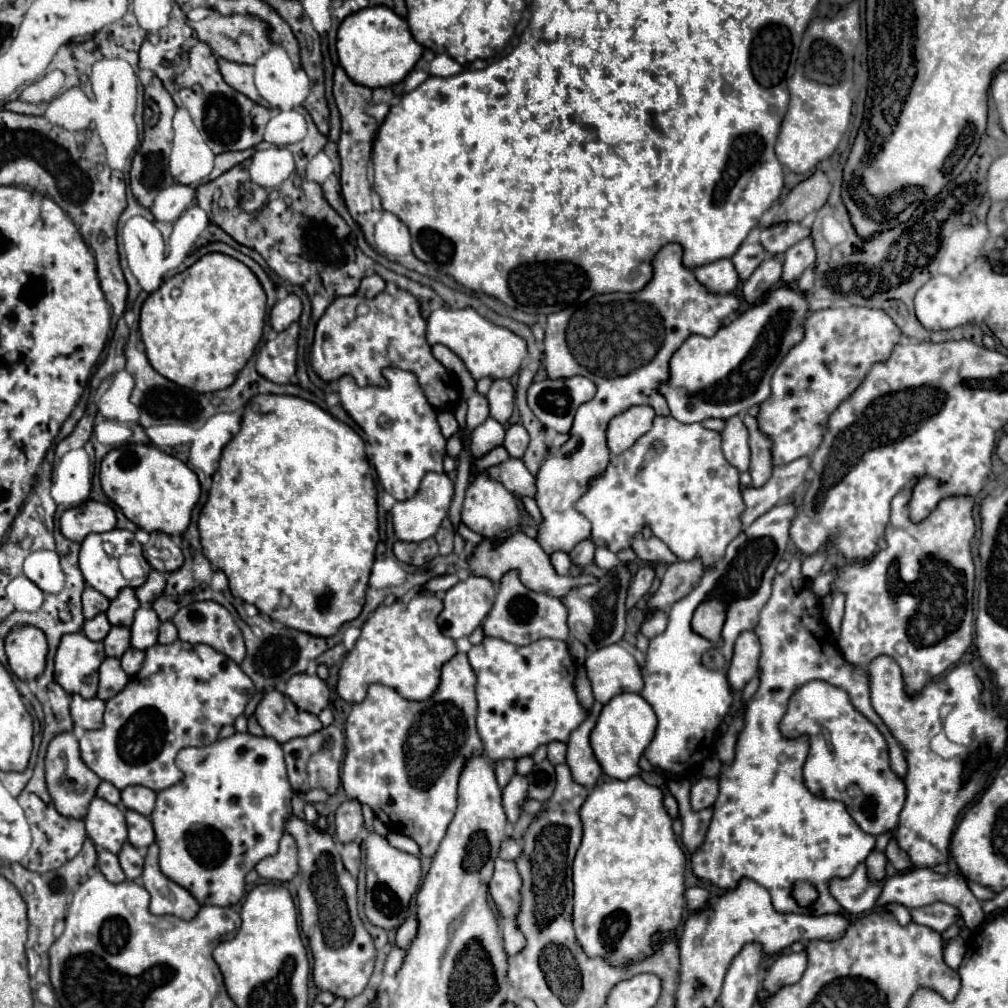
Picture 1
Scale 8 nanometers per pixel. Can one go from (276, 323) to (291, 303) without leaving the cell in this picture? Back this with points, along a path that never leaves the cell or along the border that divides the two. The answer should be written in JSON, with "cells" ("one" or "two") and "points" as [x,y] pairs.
{"cells":"one","points":[[280,321],[282,311]]}

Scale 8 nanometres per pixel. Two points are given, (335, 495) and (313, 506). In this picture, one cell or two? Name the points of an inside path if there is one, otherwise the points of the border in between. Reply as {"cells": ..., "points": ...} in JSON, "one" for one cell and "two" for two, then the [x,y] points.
{"cells":"one","points":[[321,499]]}

